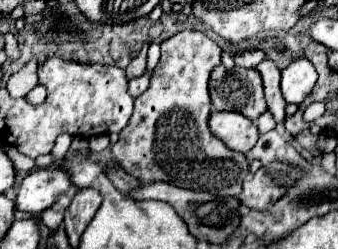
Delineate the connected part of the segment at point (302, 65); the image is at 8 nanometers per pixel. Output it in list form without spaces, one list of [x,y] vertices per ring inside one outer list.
[[[301,57],[281,71],[281,91],[287,103],[301,103],[313,89],[317,71],[309,59]]]

